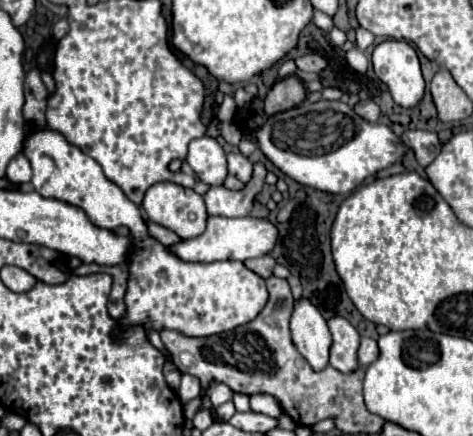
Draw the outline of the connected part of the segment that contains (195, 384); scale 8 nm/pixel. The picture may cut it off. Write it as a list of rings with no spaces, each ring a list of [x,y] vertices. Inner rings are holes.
[[[182,375],[182,385],[180,385],[180,391],[178,391],[182,403],[186,403],[186,401],[198,397],[200,393],[202,393],[202,385],[200,385],[200,381],[198,381],[196,377]]]

